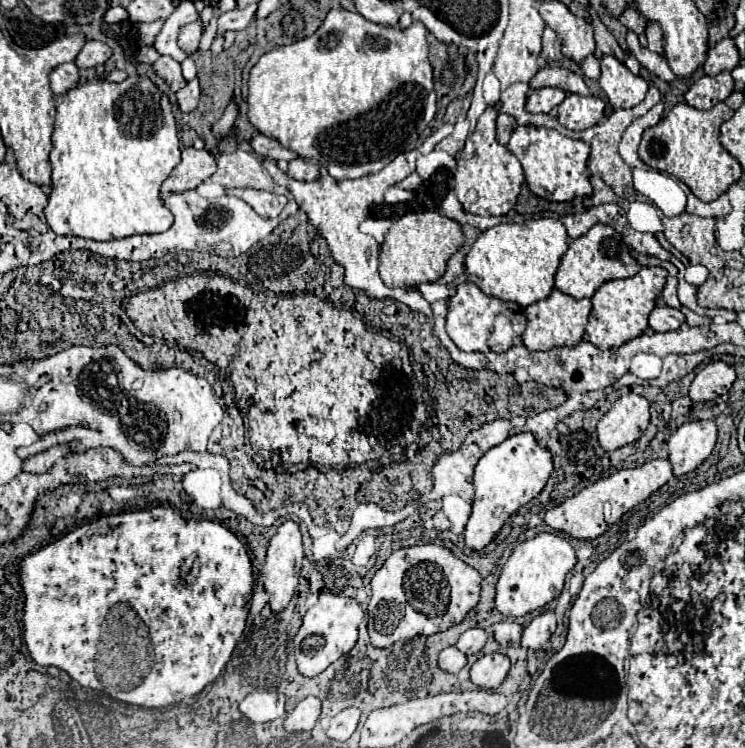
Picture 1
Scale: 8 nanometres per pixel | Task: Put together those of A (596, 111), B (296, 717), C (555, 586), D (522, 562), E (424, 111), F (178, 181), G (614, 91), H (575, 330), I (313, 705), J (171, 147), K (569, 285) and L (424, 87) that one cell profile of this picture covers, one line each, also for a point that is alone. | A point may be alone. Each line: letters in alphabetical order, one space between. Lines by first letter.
A
B I
C D
E L
F
G
H
J
K

